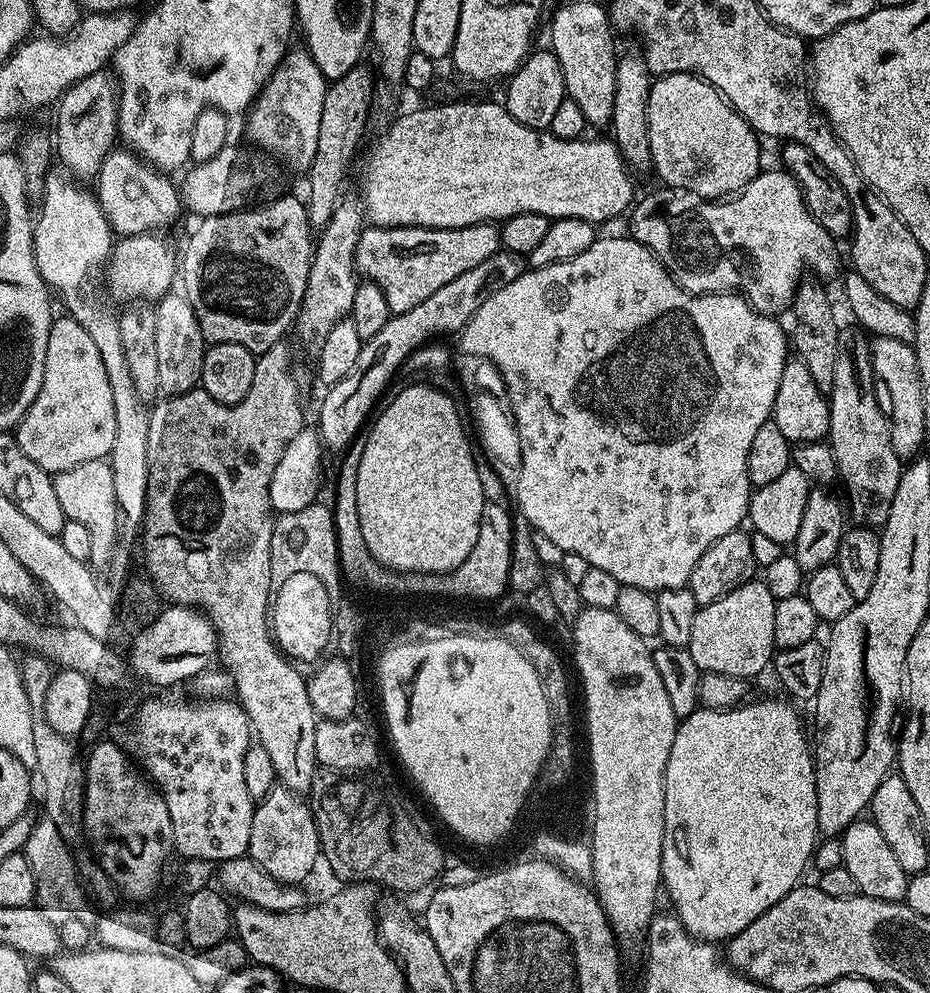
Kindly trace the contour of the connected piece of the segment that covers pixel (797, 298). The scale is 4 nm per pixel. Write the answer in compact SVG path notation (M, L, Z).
M801 283L797 287L795 296L792 297L790 305L790 313L796 319L796 325L790 328L790 348L794 353L795 359L804 363L806 370L810 370L810 374L814 377L814 382L818 382L818 386L826 394L831 393L834 386L834 378L836 377L836 367L838 366L838 358L842 355L842 344L840 348L840 328L836 325L836 312L832 309L832 300L828 297L828 292L820 284Z

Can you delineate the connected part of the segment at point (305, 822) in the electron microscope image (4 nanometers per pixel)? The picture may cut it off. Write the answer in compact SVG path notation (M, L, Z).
M273 786L258 800L252 810L250 842L247 855L252 857L266 874L274 874L283 884L303 885L304 879L316 868L316 859L321 859L320 834L311 807L303 804L297 793L283 786Z

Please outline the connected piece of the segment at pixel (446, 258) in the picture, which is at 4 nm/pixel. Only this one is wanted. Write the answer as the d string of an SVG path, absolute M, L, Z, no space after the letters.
M495 223L471 224L465 228L378 228L365 227L358 238L356 251L356 271L369 284L377 284L386 294L386 306L390 306L393 314L405 312L418 302L430 298L434 290L446 286L450 278L458 274L466 274L466 270L474 270L478 262L486 262L494 253L501 251L500 229Z

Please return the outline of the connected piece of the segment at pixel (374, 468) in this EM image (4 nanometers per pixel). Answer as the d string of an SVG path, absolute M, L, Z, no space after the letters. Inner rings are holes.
M413 382L400 392L391 397L392 401L379 409L380 417L376 421L371 421L366 432L366 450L362 450L362 462L358 462L358 502L356 503L356 513L358 522L362 526L362 538L366 538L366 546L370 554L382 566L393 568L396 572L452 572L466 558L470 558L470 550L474 550L474 542L478 542L478 526L482 522L482 510L486 503L484 497L484 480L480 477L480 468L476 465L476 456L472 453L473 441L468 441L470 432L464 429L464 424L460 421L460 412L456 409L453 397L446 392L439 392L436 388L431 388L429 384Z

